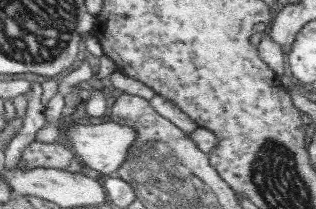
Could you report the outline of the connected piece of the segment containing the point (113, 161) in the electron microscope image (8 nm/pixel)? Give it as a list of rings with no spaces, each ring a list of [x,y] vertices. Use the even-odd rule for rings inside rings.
[[[68,117],[59,119],[59,132],[64,131],[69,137],[73,151],[91,169],[101,174],[111,174],[127,160],[127,152],[137,138],[137,131],[132,126],[117,124],[111,120],[98,124],[88,124],[85,120],[73,122]]]

